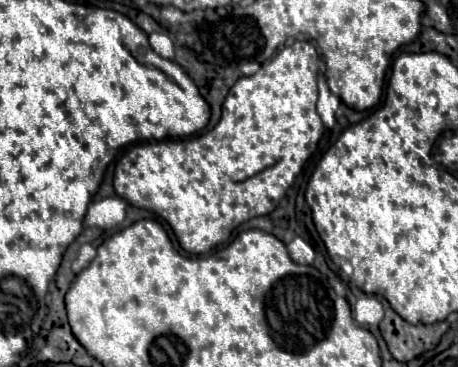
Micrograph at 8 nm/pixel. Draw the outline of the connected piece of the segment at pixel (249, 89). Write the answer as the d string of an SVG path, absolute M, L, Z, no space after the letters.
M290 42L284 50L278 52L278 56L266 64L262 64L262 68L252 74L252 76L246 76L246 78L240 78L228 92L226 100L224 100L224 106L222 106L222 118L220 122L208 130L206 134L198 134L198 136L192 136L192 138L186 138L186 140L160 140L160 142L140 142L140 144L134 144L130 146L124 156L118 160L116 164L116 170L114 170L114 190L120 198L128 200L130 204L138 206L138 208L144 208L144 210L152 210L156 212L160 218L164 218L170 228L174 230L180 246L190 252L190 254L208 254L210 250L214 250L216 246L224 244L232 233L240 224L248 222L250 218L256 218L256 216L264 216L264 214L270 214L278 204L280 200L284 198L286 190L292 186L292 182L296 180L296 176L300 174L304 162L316 152L318 148L318 142L324 134L324 124L322 124L322 118L316 110L316 102L318 102L318 52L316 48L310 44L310 42Z

